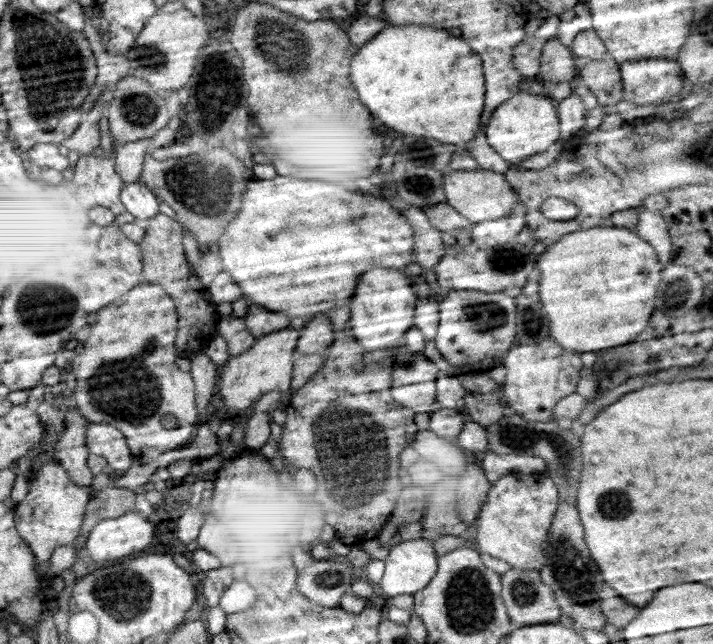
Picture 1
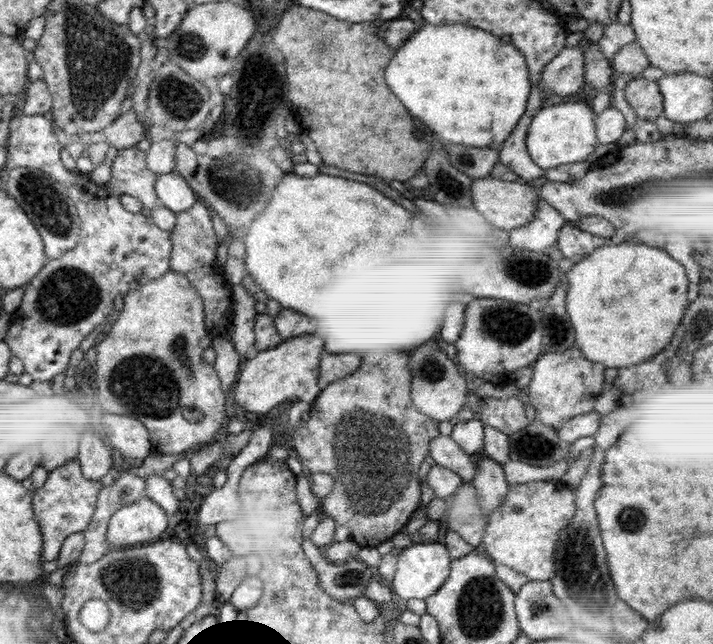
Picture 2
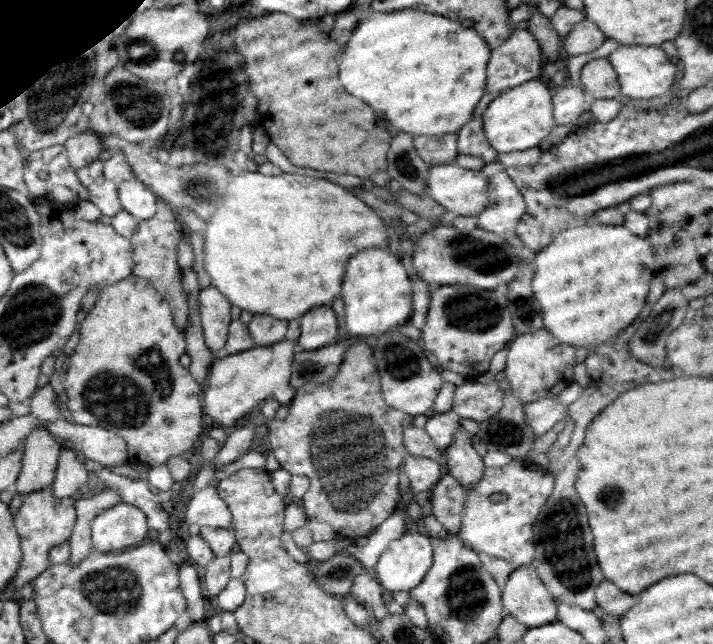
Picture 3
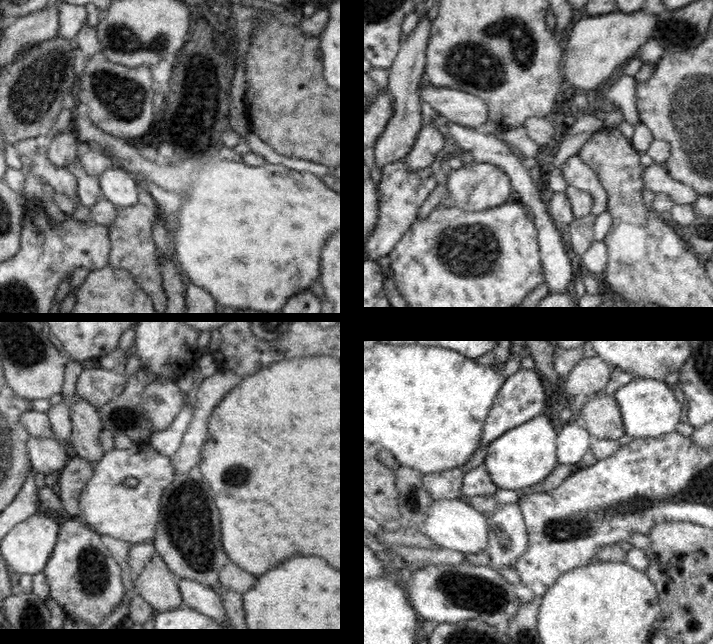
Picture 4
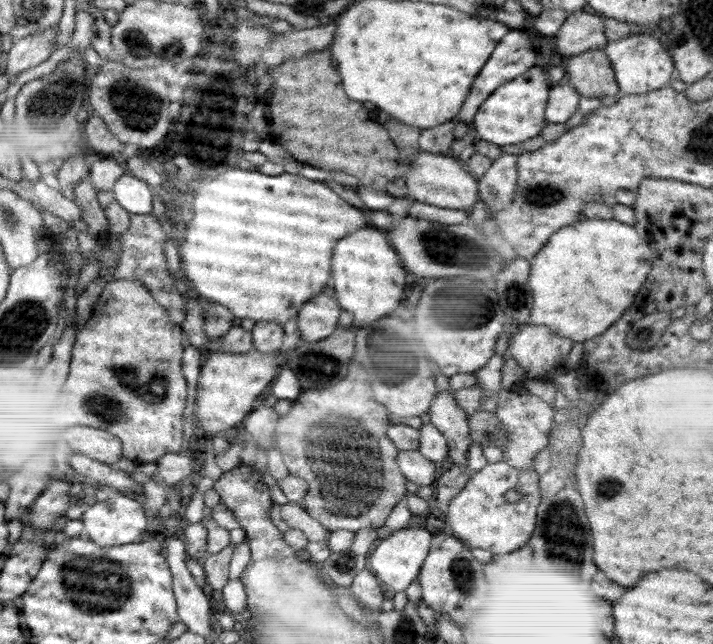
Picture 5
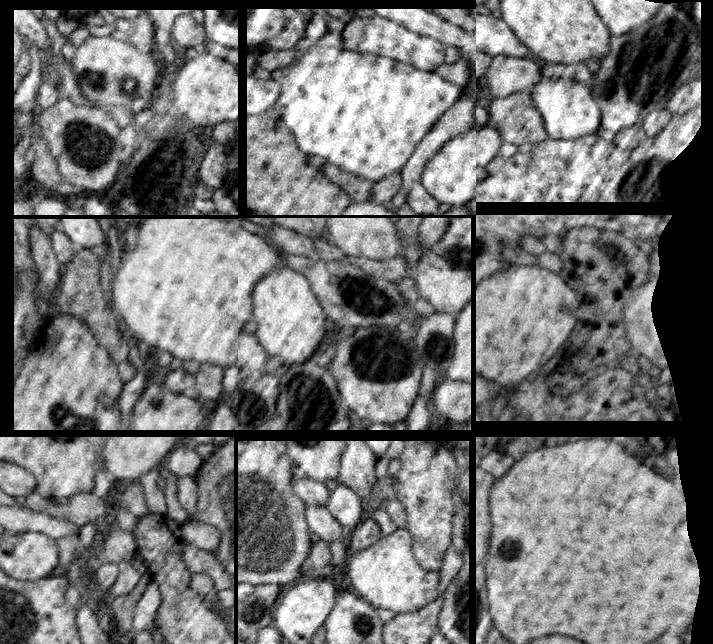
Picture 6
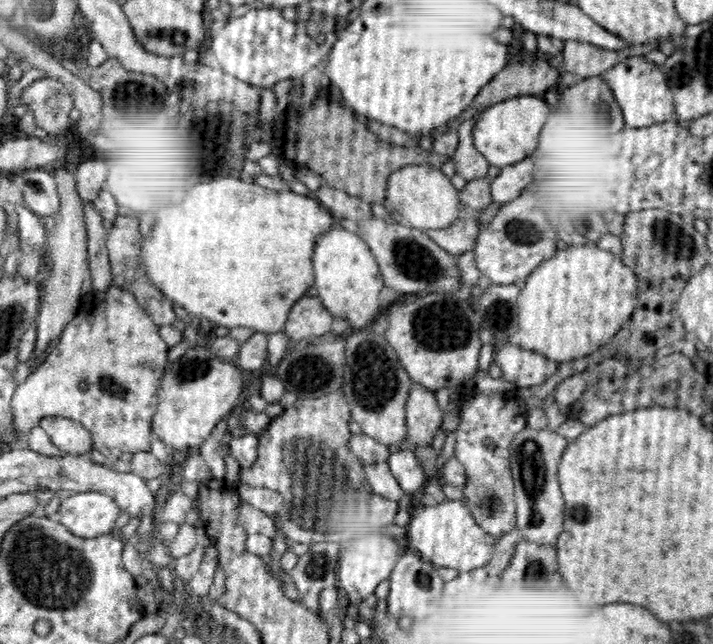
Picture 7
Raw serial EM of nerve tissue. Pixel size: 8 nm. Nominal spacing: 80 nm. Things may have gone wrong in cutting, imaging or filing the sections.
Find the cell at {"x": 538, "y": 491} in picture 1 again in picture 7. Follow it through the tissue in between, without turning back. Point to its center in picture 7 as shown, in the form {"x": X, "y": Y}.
{"x": 446, "y": 535}

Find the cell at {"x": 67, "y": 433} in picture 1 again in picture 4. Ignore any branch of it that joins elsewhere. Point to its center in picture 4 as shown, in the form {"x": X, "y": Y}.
{"x": 428, "y": 148}

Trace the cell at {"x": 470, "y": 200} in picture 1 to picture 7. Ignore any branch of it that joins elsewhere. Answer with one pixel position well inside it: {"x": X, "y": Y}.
{"x": 423, "y": 196}

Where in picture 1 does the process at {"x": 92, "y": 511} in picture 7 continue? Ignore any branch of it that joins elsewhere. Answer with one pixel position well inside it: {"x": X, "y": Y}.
{"x": 115, "y": 538}

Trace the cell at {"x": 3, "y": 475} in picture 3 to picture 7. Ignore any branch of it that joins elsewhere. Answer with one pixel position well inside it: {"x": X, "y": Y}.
{"x": 105, "y": 373}

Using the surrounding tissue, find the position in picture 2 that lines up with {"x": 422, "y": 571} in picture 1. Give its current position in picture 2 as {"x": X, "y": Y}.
{"x": 436, "y": 578}

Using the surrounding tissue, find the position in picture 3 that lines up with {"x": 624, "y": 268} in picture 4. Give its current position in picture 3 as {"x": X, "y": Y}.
{"x": 261, "y": 605}

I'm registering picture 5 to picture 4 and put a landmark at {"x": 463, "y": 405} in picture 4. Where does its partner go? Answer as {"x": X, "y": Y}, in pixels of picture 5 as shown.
{"x": 456, "y": 65}

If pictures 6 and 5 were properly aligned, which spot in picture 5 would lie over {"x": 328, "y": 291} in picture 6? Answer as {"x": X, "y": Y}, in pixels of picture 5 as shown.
{"x": 401, "y": 242}

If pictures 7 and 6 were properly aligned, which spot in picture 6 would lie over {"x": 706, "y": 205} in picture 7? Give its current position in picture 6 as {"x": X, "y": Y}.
{"x": 643, "y": 219}

